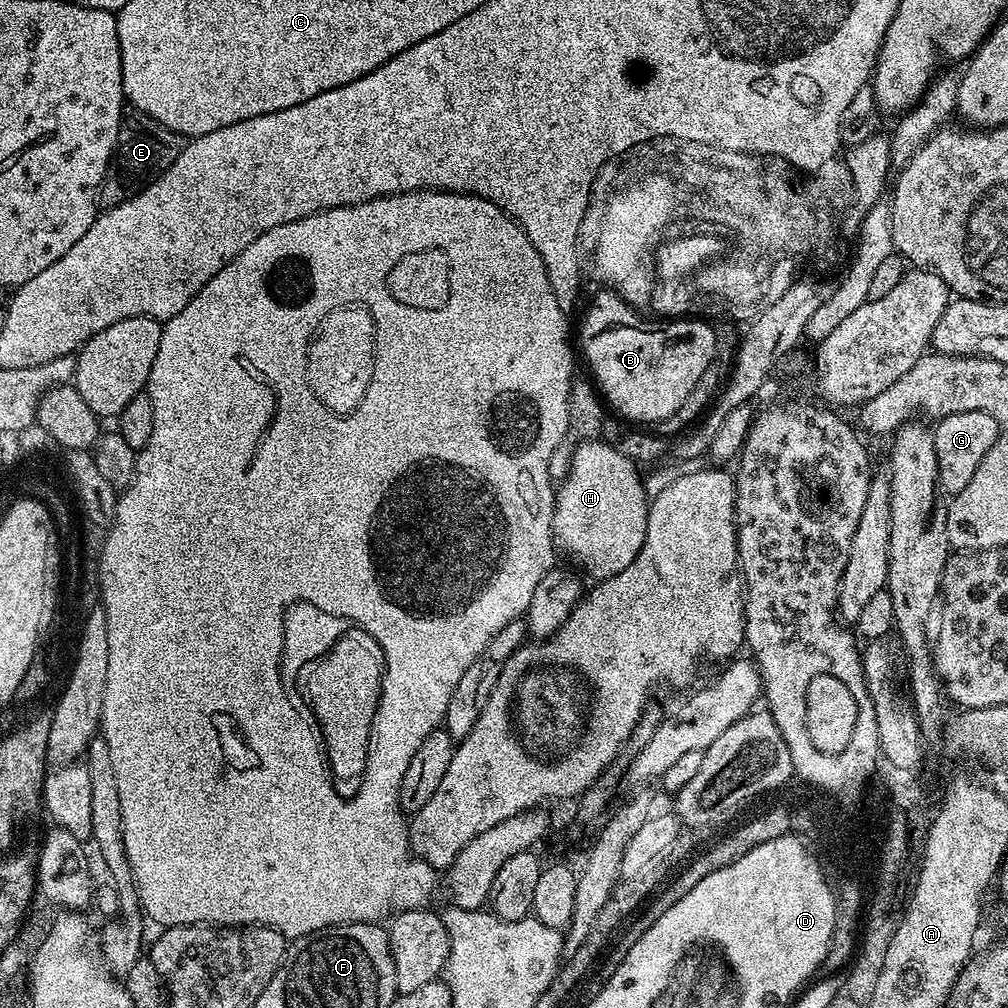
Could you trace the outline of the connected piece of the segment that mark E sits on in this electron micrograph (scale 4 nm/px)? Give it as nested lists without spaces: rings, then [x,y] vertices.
[[[129,111],[118,130],[116,149],[112,151],[112,161],[108,163],[108,172],[98,193],[99,203],[104,208],[112,208],[142,191],[172,165],[178,154],[182,154],[185,143],[185,137],[162,126],[144,112]]]

